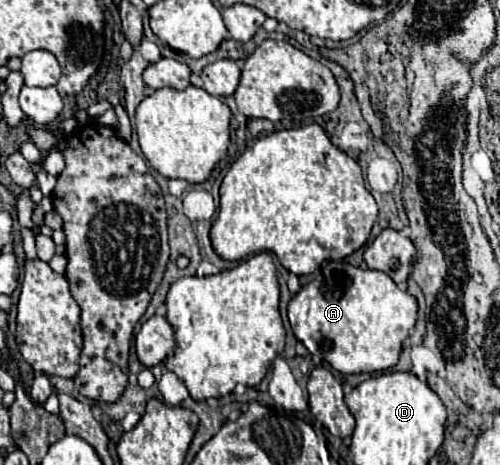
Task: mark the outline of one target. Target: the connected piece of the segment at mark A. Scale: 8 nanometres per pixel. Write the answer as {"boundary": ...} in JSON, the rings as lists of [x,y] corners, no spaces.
{"boundary":[[[328,261],[318,273],[288,305],[296,339],[342,375],[376,373],[394,367],[402,351],[402,339],[408,337],[418,317],[416,299],[400,291],[386,273],[352,267],[346,261]]]}

